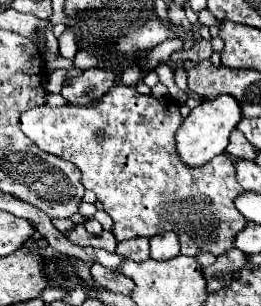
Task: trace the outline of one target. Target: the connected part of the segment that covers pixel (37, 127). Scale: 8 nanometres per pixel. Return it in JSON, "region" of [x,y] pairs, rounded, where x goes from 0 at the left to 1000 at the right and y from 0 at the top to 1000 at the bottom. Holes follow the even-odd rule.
{"region":[[[471,271],[441,278],[410,310],[395,310],[372,350],[126,350],[80,369],[73,415],[80,428],[157,487],[234,520],[272,526],[318,565],[318,611],[349,618],[372,650],[395,663],[402,690],[433,716],[433,768],[448,788],[510,775],[586,775],[625,755],[678,761],[693,788],[693,827],[747,840],[762,820],[801,820],[816,833],[854,833],[893,814],[900,768],[931,748],[931,703],[900,683],[893,650],[931,624],[900,585],[900,539],[862,507],[831,507],[778,546],[716,546],[670,480],[670,435],[701,382],[686,343],[655,317],[586,317],[540,310],[517,284]],[[372,428],[410,428],[402,454],[372,461]]]}

